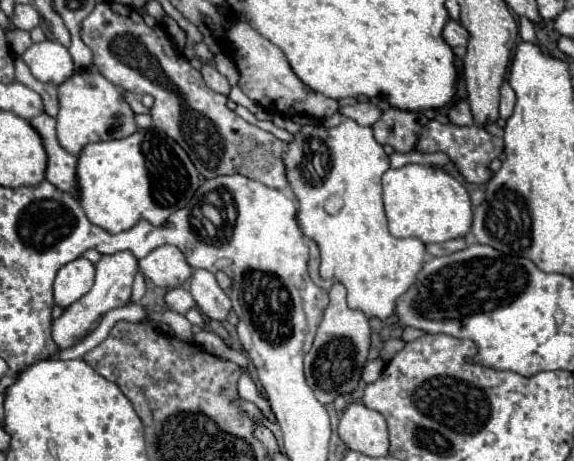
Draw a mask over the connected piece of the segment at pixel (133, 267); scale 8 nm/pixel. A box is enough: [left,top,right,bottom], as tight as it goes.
[52,251,138,349]

